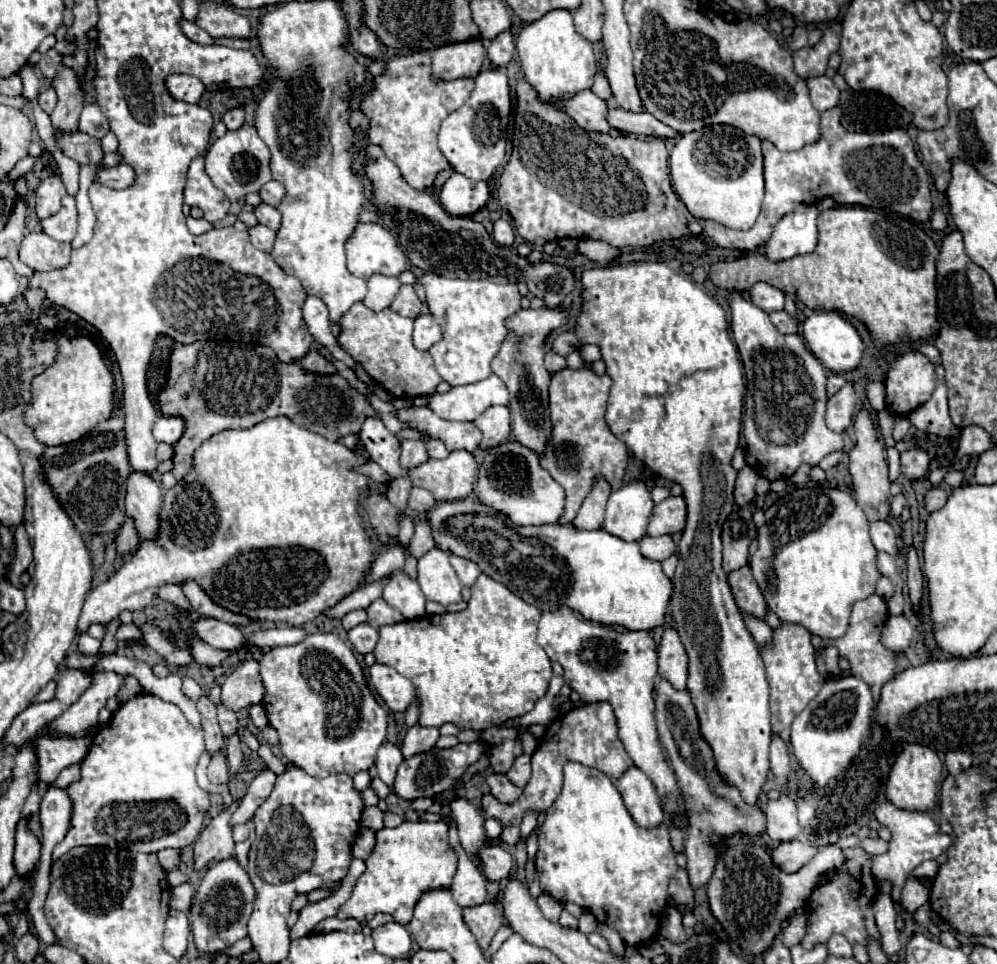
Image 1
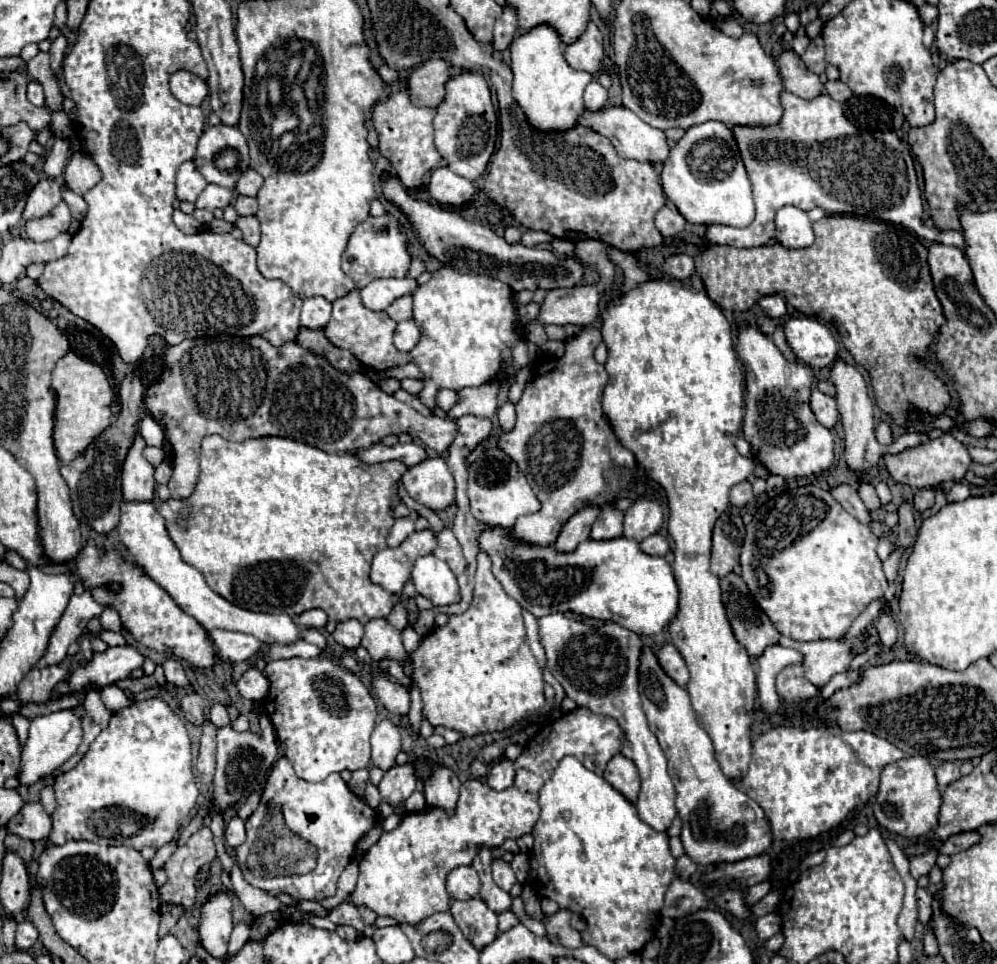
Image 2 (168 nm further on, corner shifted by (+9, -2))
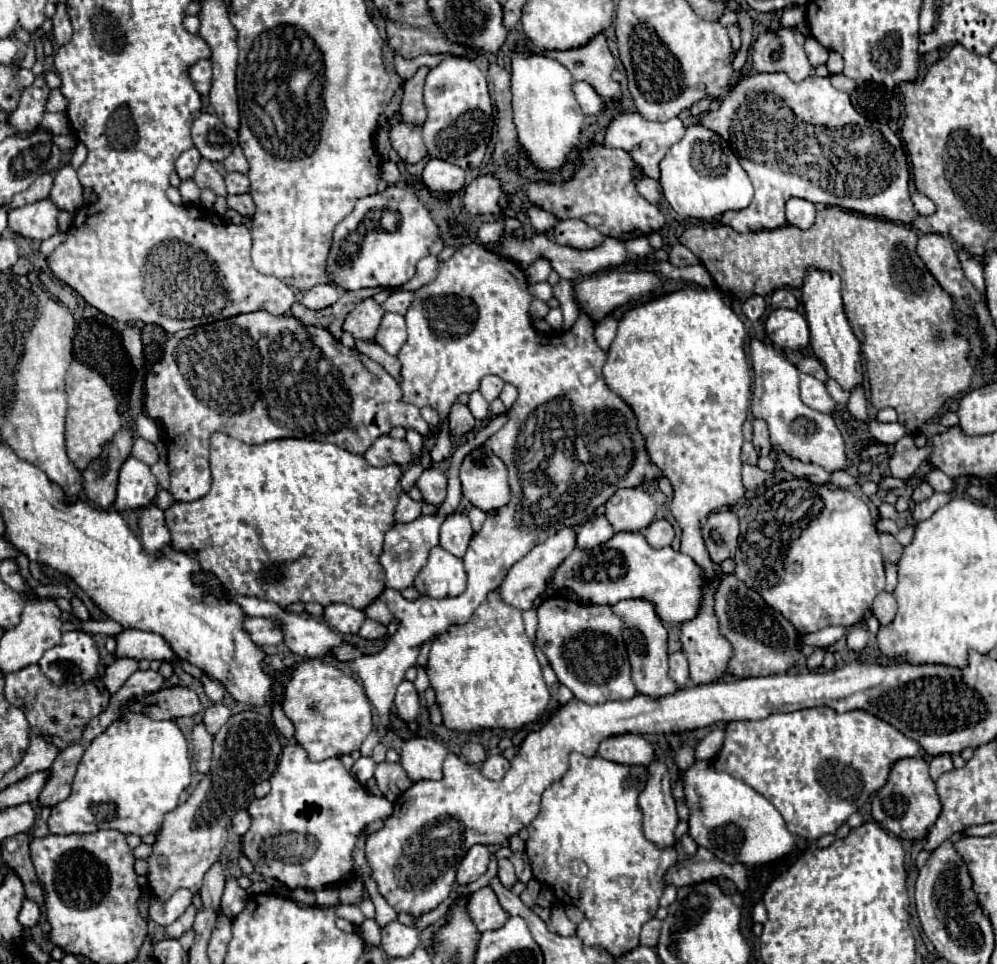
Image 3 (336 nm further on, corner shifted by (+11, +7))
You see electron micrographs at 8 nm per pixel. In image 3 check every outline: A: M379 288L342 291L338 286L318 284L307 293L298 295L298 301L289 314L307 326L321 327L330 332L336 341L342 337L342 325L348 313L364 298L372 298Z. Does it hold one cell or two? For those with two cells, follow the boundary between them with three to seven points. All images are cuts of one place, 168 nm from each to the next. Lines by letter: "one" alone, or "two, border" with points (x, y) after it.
A: two, border (342, 291), (333, 304), (324, 308), (306, 308), (297, 301)

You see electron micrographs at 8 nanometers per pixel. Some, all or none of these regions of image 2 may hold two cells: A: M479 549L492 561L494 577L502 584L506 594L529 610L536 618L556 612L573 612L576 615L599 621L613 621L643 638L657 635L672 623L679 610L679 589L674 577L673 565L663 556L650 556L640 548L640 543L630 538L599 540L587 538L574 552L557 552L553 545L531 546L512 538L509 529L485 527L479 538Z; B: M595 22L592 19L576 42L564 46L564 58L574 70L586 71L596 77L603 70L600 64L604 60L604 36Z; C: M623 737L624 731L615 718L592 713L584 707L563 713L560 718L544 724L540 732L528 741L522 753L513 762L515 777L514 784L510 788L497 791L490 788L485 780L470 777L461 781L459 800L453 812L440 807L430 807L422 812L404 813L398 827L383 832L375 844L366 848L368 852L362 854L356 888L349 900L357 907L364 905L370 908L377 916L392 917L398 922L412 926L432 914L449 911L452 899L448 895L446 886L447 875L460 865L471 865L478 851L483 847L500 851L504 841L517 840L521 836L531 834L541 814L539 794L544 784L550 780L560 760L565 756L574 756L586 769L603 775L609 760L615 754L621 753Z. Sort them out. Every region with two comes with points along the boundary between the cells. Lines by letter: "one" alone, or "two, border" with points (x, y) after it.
A: one
B: one
C: one

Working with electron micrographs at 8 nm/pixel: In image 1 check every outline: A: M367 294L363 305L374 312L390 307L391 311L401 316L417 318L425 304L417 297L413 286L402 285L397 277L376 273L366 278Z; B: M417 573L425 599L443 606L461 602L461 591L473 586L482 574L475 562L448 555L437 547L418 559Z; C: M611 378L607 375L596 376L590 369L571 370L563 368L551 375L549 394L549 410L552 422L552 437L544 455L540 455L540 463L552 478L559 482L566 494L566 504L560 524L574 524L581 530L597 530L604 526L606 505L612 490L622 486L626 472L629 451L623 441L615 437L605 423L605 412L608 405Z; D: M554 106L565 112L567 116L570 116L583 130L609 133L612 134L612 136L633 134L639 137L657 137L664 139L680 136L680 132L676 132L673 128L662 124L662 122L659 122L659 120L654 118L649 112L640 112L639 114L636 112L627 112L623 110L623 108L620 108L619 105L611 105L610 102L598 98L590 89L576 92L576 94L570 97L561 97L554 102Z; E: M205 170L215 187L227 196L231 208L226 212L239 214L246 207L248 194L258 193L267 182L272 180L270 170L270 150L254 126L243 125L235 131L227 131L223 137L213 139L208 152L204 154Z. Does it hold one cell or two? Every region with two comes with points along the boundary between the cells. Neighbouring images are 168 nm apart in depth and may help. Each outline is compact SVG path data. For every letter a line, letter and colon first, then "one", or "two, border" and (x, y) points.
A: two, border (402, 285), (394, 295), (390, 306)
B: two, border (448, 555), (450, 566), (454, 570), (454, 574), (463, 589)
C: two, border (612, 489), (599, 474), (596, 474), (572, 523)
D: two, border (611, 105), (605, 113), (605, 119), (611, 126), (617, 128), (622, 133)
E: one

